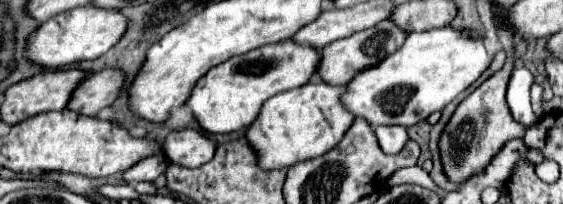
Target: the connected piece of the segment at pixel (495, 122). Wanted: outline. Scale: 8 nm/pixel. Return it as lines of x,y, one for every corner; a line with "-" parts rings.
497,22
497,36
499,36
499,42
503,44
503,48
507,50
507,56
509,56
505,66
497,74
493,74
489,80
485,80
473,94
469,94
457,106
453,118
445,126
445,130
441,134
441,140
439,140
443,166
445,166
447,176
453,182
467,180
475,170
485,168
489,164
489,160
499,152
499,148
507,140
523,138
523,134
525,134
525,128
511,118
509,106
505,102
505,88
507,88
507,82
509,82
511,70
515,66
515,62
511,58
511,54
513,54
513,34
507,28
499,26
499,22

